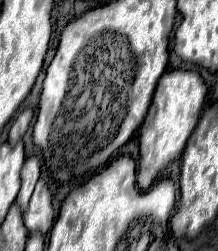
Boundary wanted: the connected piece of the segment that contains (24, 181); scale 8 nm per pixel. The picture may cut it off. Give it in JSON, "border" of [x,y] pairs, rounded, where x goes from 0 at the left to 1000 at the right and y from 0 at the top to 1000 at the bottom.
{"border":[[[133,625],[106,657],[106,689],[96,689],[96,761],[78,785],[78,817],[96,825],[96,841],[115,841],[133,825],[133,793],[151,777],[161,729],[179,721],[188,697],[188,649],[170,625]]]}

